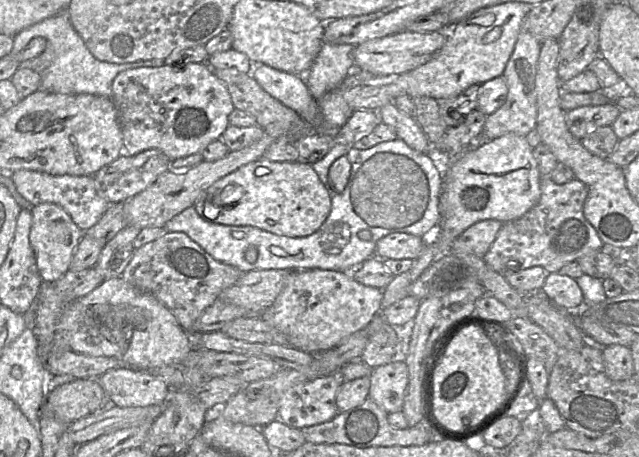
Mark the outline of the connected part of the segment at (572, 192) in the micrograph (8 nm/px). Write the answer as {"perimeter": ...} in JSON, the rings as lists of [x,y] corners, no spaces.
{"perimeter":[[[542,177],[541,196],[537,204],[522,217],[502,223],[497,236],[483,257],[484,262],[502,276],[534,266],[550,273],[558,272],[564,265],[577,261],[580,257],[600,251],[603,242],[594,227],[587,221],[583,206],[588,196],[587,186],[571,179],[564,184],[556,184],[550,177]]]}

